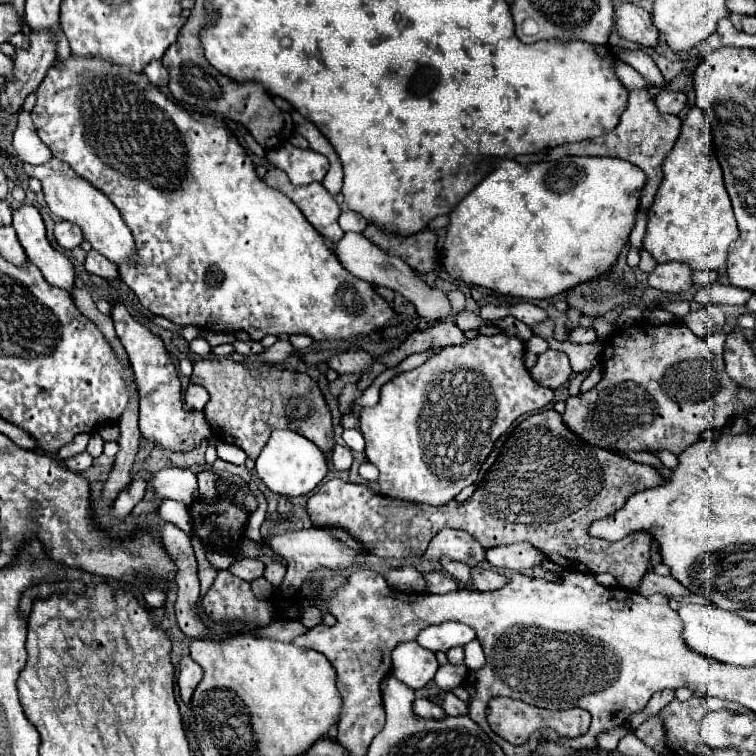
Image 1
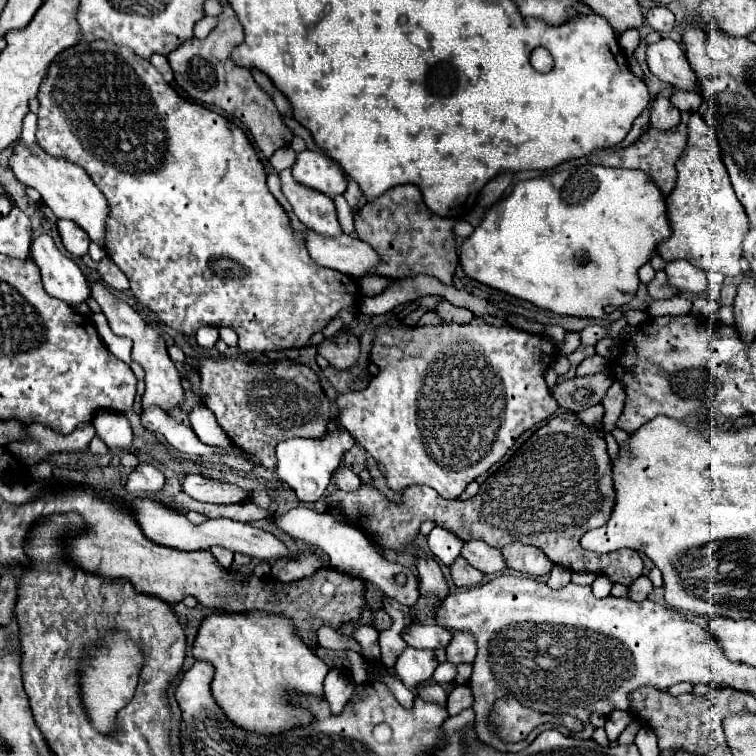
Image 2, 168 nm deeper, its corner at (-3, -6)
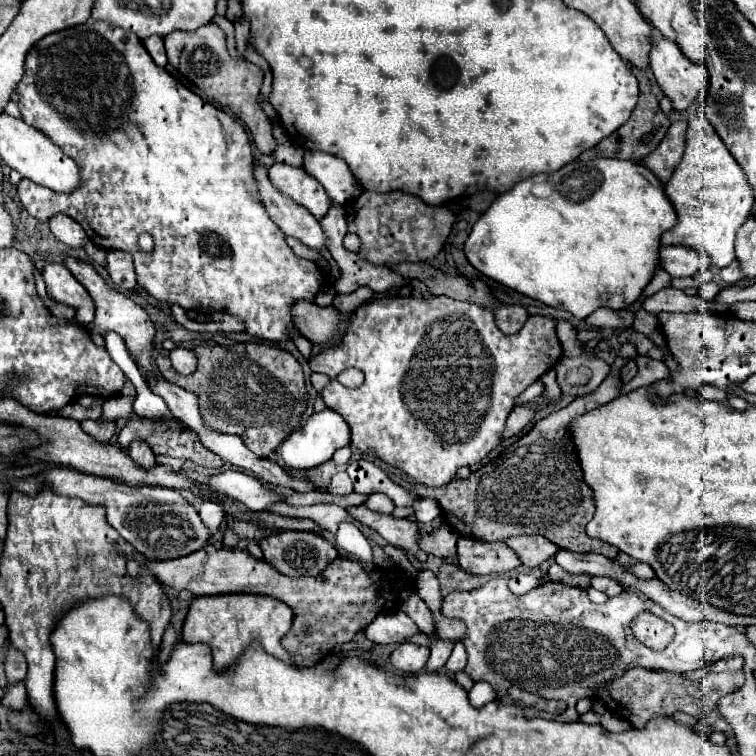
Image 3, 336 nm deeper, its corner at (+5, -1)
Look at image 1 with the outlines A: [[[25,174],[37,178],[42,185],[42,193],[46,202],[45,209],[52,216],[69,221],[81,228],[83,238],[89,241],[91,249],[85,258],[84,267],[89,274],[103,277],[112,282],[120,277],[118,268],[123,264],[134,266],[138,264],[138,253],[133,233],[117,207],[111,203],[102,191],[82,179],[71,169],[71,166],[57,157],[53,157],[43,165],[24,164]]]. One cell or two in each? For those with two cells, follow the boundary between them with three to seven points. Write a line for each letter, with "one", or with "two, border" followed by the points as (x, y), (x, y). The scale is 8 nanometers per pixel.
A: two, border (93, 249), (100, 252), (118, 267)

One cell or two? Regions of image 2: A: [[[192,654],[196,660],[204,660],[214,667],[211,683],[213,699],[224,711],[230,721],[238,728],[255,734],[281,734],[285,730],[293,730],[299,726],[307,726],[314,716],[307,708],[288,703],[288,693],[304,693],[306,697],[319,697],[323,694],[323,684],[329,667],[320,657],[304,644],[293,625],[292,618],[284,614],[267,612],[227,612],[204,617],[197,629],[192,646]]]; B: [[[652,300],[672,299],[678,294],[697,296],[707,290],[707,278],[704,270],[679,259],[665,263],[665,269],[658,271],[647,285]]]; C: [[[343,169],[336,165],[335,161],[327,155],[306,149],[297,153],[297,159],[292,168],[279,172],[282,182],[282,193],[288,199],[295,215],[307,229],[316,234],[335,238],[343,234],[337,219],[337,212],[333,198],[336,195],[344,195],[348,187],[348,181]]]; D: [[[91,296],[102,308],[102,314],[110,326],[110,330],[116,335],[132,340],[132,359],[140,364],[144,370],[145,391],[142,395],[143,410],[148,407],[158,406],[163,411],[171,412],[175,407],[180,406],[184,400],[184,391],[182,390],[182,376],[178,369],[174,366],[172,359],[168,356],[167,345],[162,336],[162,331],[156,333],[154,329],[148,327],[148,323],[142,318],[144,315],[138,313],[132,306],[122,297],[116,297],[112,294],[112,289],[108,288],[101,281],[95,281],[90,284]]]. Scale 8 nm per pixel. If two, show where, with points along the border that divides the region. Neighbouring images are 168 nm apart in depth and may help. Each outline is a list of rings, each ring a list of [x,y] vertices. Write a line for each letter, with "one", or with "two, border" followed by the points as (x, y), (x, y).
A: one
B: two, border (664, 270), (667, 280), (681, 293)
C: two, border (291, 168), (290, 172), (298, 182), (311, 186), (332, 198)
D: one

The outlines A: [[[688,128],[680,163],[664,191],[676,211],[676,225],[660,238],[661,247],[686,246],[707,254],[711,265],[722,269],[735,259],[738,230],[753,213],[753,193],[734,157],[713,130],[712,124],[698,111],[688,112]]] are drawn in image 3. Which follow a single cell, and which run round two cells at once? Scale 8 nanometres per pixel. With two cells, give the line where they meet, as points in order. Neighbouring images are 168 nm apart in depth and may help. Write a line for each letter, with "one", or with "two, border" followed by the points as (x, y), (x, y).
A: one

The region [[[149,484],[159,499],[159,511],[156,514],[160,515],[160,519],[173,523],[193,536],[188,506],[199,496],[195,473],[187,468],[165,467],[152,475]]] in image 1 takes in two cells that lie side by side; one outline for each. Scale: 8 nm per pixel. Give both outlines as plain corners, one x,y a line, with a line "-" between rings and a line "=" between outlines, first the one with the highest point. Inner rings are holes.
165,467
149,481
159,500
175,500
189,506
199,496
197,476
191,469
=
159,500
159,503
159,511
156,514
160,515
162,521
173,523
179,529
185,531
185,533
188,533
189,536
194,535
189,508
185,503
175,500

